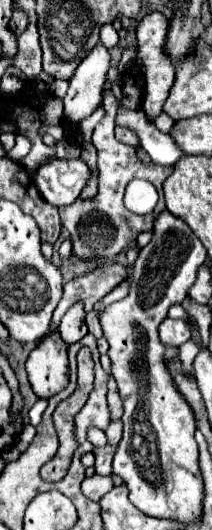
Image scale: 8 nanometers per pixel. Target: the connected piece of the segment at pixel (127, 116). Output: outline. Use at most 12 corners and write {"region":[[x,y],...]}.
{"region":[[120,107],[116,123],[138,133],[154,163],[176,165],[186,155],[142,111]]}

